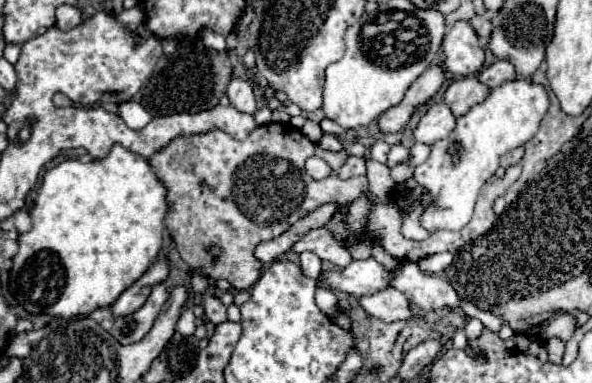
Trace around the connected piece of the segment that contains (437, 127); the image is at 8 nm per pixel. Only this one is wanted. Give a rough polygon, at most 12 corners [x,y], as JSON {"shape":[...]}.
{"shape":[[443,102],[421,116],[413,136],[433,144],[455,128],[455,116]]}

